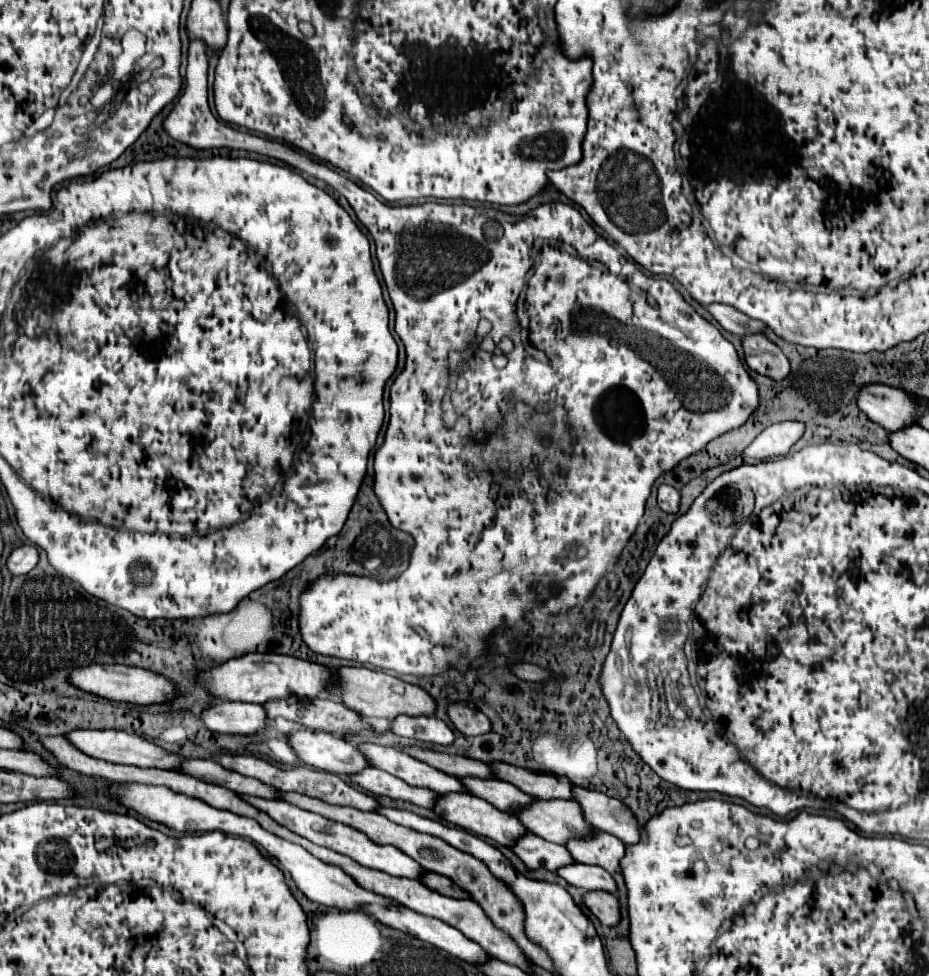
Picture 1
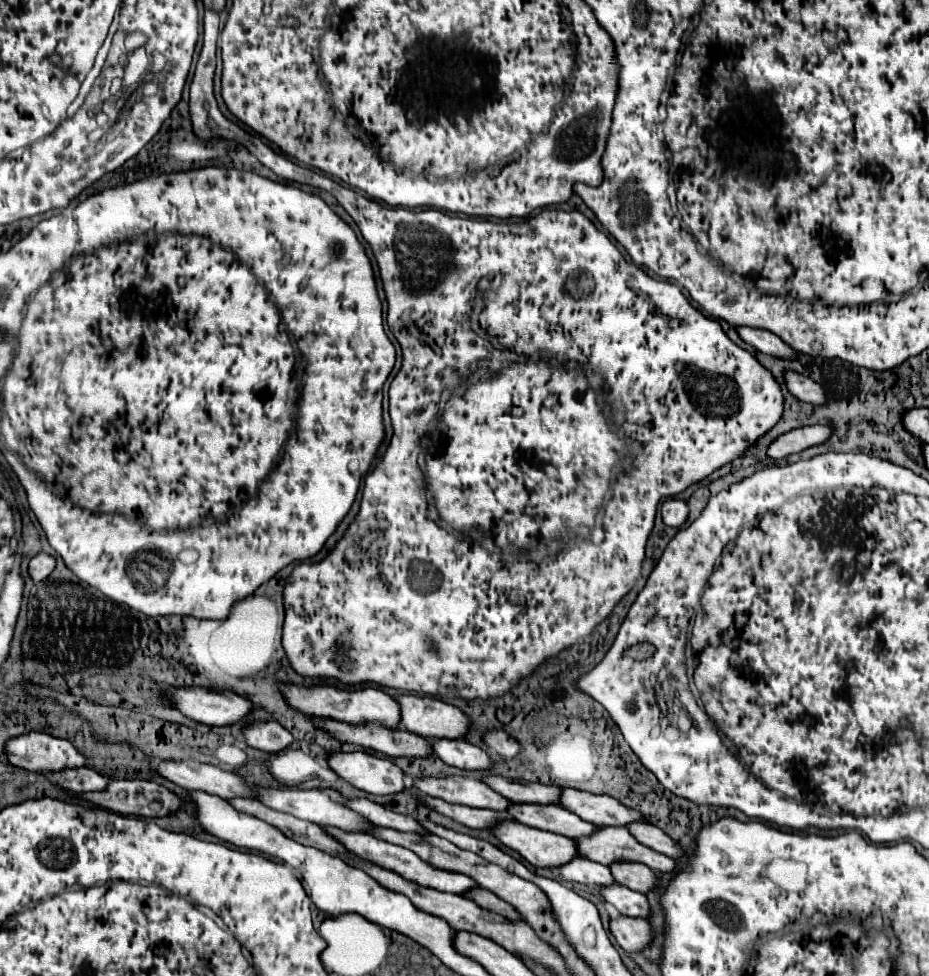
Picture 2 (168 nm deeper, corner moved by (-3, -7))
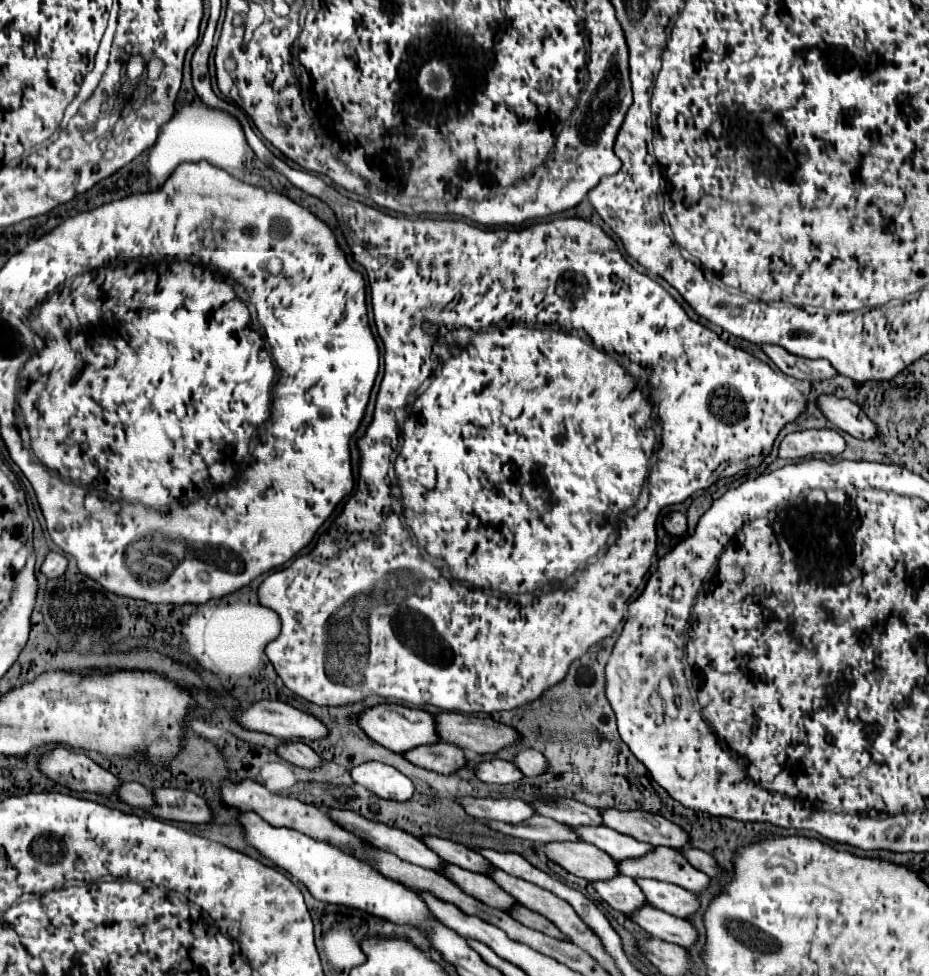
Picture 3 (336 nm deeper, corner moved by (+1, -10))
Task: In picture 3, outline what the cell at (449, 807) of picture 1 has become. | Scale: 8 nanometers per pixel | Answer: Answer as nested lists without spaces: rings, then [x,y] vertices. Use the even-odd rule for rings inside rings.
[[[548,842],[534,848],[536,854],[544,854],[550,862],[562,866],[566,872],[580,876],[588,882],[608,880],[618,874],[616,862],[602,850],[586,842]]]

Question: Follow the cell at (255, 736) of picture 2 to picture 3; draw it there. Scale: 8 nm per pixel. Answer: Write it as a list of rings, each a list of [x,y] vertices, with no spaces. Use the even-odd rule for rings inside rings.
[[[286,742],[286,744],[280,744],[276,748],[276,754],[292,764],[298,764],[302,768],[316,768],[320,764],[320,756],[310,748],[306,746],[304,742]]]

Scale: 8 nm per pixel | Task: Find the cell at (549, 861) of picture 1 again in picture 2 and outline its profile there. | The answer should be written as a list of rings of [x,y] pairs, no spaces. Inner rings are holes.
[[[582,857],[580,861],[572,861],[572,865],[564,865],[564,869],[558,871],[570,883],[584,883],[592,887],[608,887],[614,883],[610,867]]]

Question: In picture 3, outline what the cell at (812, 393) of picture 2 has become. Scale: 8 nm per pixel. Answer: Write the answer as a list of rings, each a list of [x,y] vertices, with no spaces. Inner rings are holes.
[[[820,394],[816,398],[822,414],[842,432],[854,438],[872,438],[876,436],[876,426],[868,420],[868,416],[860,410],[852,400],[836,398],[834,394]]]

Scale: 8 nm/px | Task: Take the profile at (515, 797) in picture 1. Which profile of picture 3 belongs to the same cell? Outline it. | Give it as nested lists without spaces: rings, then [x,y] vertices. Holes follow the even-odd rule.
[[[580,826],[580,828],[572,828],[576,832],[576,836],[582,842],[594,844],[596,848],[604,850],[606,854],[610,854],[614,860],[624,860],[624,858],[636,858],[642,856],[644,852],[648,852],[652,846],[638,842],[630,836],[622,836],[616,830],[608,828],[608,826]]]

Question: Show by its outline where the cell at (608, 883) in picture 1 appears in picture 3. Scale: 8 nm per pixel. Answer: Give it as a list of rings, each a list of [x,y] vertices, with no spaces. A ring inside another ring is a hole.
[[[644,904],[640,906],[640,910],[630,912],[628,918],[654,938],[660,938],[660,940],[666,940],[684,948],[696,942],[696,930],[686,920],[666,914],[662,910],[656,910],[654,906]]]

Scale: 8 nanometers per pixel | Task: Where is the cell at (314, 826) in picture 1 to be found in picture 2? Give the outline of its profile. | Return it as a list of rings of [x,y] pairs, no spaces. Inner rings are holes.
[[[324,827],[324,829],[328,829],[328,833],[336,833],[336,837],[340,837],[340,841],[344,841],[344,845],[348,843],[348,849],[352,849],[352,853],[360,853],[360,857],[368,857],[370,861],[376,861],[376,865],[384,865],[384,869],[396,869],[396,873],[400,873],[402,877],[410,877],[410,881],[416,881],[416,883],[420,883],[424,887],[432,887],[432,889],[440,889],[440,891],[456,893],[456,895],[468,893],[468,891],[478,887],[478,883],[472,877],[468,877],[464,873],[456,873],[456,871],[438,869],[438,867],[422,861],[410,849],[386,843],[382,839],[376,839],[374,835],[368,835],[368,833],[344,833],[342,829],[332,829],[332,827]]]

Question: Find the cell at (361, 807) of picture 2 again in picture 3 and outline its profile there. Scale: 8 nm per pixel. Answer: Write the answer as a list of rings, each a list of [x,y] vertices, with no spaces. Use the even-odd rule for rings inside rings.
[[[420,836],[420,840],[424,840],[424,844],[428,844],[428,848],[432,848],[432,852],[436,852],[444,862],[456,864],[472,872],[484,872],[488,868],[488,862],[474,850],[466,848],[464,844],[438,836]]]

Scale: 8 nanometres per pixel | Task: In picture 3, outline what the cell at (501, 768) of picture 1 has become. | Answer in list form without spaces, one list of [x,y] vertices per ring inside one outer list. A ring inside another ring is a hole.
[[[602,808],[598,812],[602,816],[604,826],[620,834],[632,836],[634,840],[652,846],[670,846],[670,848],[680,848],[688,844],[686,834],[660,814],[650,814],[644,810],[624,812],[618,808]]]

